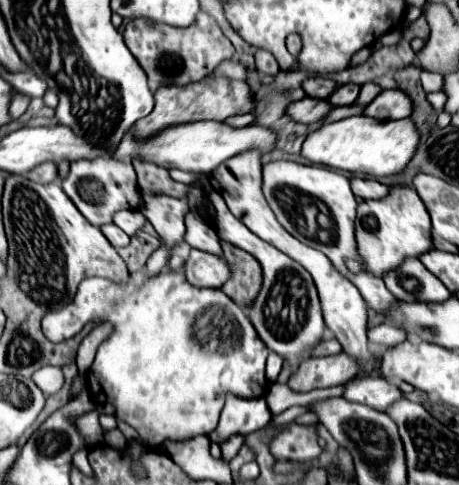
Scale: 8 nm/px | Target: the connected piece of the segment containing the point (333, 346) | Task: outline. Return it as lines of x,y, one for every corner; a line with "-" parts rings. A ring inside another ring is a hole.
328,339
328,341
322,341
320,347
316,347
316,349
312,351
312,355
314,355
314,357
324,357
324,355
336,355
336,353
340,353
340,351
342,351
340,343
338,343
336,339

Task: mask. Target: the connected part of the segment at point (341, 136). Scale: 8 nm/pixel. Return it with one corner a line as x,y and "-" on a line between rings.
366,115
348,117
336,123
324,123
320,129
312,131
302,147
302,157
306,157
310,163
326,165
350,173
362,173
370,177
388,177
404,171
404,167
412,161
412,155
416,155
416,147
420,145
420,133
416,131
416,125
412,119
398,119
398,121
378,121

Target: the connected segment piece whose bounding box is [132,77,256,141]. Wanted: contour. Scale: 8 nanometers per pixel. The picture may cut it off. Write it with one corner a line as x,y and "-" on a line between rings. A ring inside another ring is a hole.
206,77
200,83
190,83
186,87
160,87
154,93
154,99
156,99
154,111
148,117
140,119
132,129
136,141
146,141
158,135
160,131
174,125
182,125
182,123
194,123
194,121
206,121
206,119
226,121
228,117
234,117
234,115
252,113
256,107
254,91
248,87
248,83
230,81
230,79
212,79
212,77

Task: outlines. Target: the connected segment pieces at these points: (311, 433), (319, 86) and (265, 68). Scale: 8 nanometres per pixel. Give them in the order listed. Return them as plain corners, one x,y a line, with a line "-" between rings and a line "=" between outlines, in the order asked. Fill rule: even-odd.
290,425
288,429
284,429
272,441
270,451
274,457
292,459
292,461
310,461
322,453
316,429
306,425
=
308,77
302,83
302,89
308,93
308,97
316,97
316,99
328,99
332,95
332,91
336,91
336,81
326,79
326,77
=
258,49
256,51
256,69
266,73
266,75
278,75
280,67
276,63
276,57
270,53
270,51
264,51
264,49

